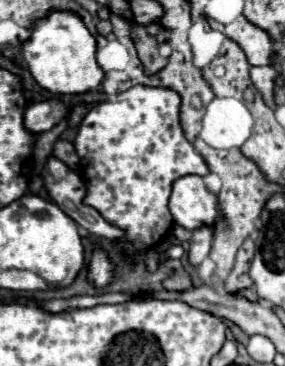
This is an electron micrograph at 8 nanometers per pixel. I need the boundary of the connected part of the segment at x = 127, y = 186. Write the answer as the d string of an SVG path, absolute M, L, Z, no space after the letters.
M134 85L128 91L122 91L116 101L104 101L92 107L80 123L74 145L80 157L82 177L88 187L84 203L96 207L104 219L128 231L128 243L118 243L122 251L146 251L148 247L144 247L144 243L158 243L162 237L166 237L174 227L174 219L168 211L172 183L190 173L202 177L208 173L206 161L182 133L180 95L166 87Z

